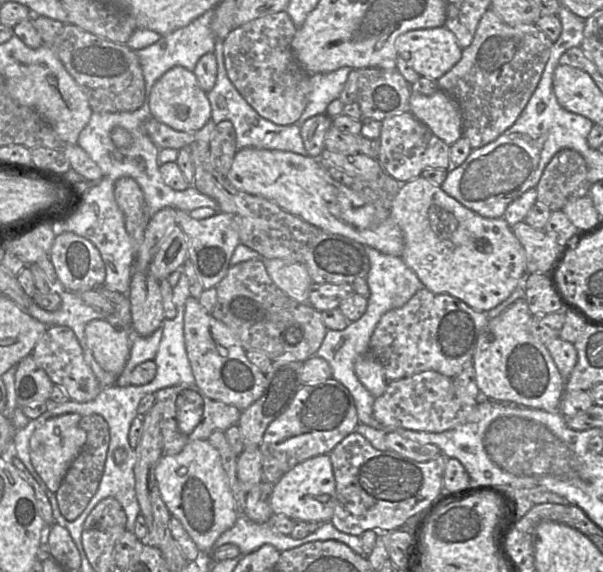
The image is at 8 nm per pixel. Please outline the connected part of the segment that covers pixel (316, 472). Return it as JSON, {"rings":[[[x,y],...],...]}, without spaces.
{"rings":[[[328,454],[309,458],[285,473],[274,485],[270,498],[273,516],[285,515],[294,521],[324,523],[332,518],[336,482]]]}

